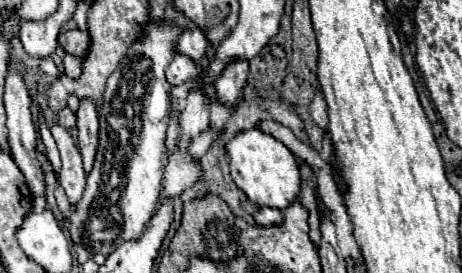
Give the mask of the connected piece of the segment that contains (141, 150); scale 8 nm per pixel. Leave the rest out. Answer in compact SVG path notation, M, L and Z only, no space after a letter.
M166 24L162 28L148 26L146 40L134 42L128 48L126 56L106 82L104 102L100 110L100 146L96 152L94 168L88 174L88 184L82 198L70 208L70 218L64 220L72 244L84 246L90 254L110 256L120 244L138 240L156 210L162 184L162 160L166 158L164 134L170 116L170 84L164 78L164 70L174 54L178 34L180 30L174 24Z

